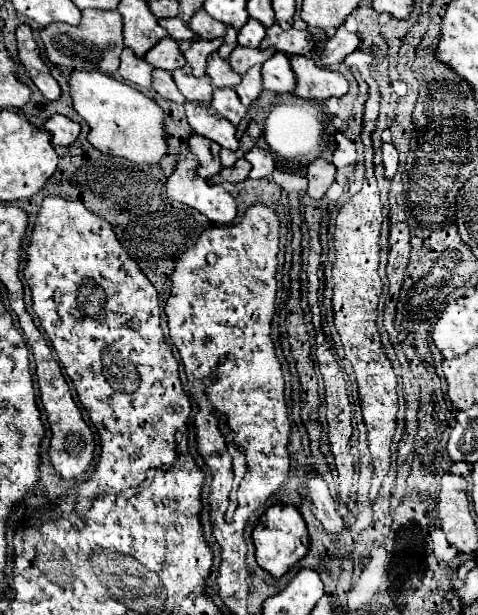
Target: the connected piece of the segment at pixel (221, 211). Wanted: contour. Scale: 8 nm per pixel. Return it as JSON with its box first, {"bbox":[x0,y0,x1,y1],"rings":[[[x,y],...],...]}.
{"bbox":[166,160,236,224],"rings":[[[196,160],[176,162],[166,180],[166,194],[170,200],[182,202],[216,224],[230,224],[236,218],[234,198],[220,186],[210,186],[196,174]]]}

